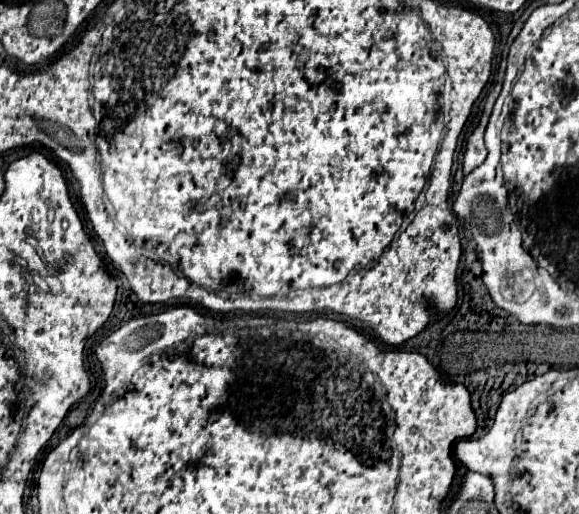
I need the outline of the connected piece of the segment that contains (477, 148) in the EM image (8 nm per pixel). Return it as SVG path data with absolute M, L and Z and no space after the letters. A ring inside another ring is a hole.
M488 93L488 101L486 101L486 107L484 107L484 115L480 119L480 125L476 127L476 131L468 139L468 149L466 149L466 155L464 155L464 175L472 173L474 167L482 165L486 155L488 155L488 151L484 147L484 129L486 129L486 123L490 119L490 113L492 113L492 107L494 107L498 95L500 93Z

